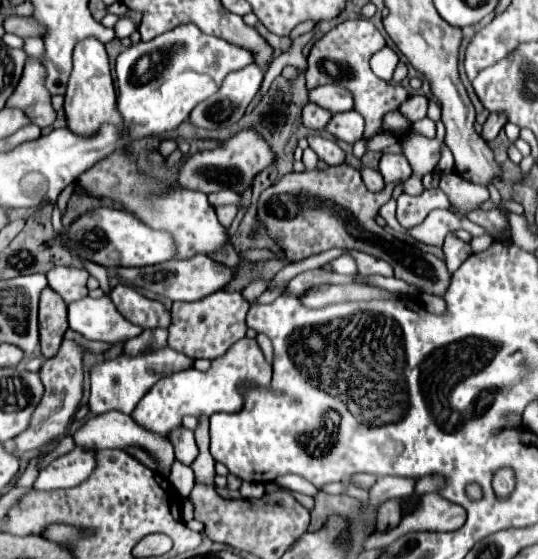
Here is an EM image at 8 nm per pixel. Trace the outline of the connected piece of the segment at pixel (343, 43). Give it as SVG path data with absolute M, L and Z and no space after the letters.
M363 18L347 20L335 26L329 34L325 34L321 40L313 44L305 68L307 90L313 90L323 84L339 84L351 90L355 100L355 110L365 118L365 138L375 136L377 130L383 126L385 114L397 110L409 98L409 92L403 86L391 86L389 82L383 82L373 74L369 60L383 46L385 46L385 38L373 26L371 20L363 20Z

